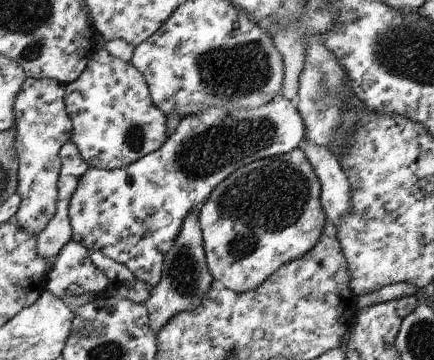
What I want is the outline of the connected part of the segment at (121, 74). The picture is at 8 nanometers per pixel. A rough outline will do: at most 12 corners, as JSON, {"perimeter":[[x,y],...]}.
{"perimeter":[[104,47],[67,84],[88,167],[126,167],[167,139],[146,78]]}

